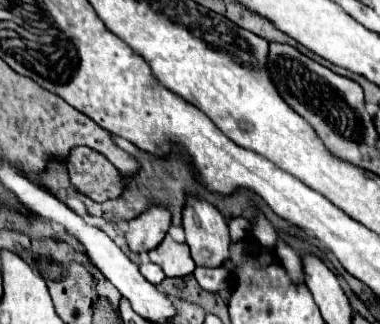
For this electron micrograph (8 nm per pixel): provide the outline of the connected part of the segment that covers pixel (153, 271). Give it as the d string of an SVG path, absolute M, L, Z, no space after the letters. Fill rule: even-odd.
M146 260L146 262L142 262L140 264L140 272L152 282L152 284L160 284L162 280L164 280L164 272L162 272L162 268L158 266L158 264L152 264L150 260Z

